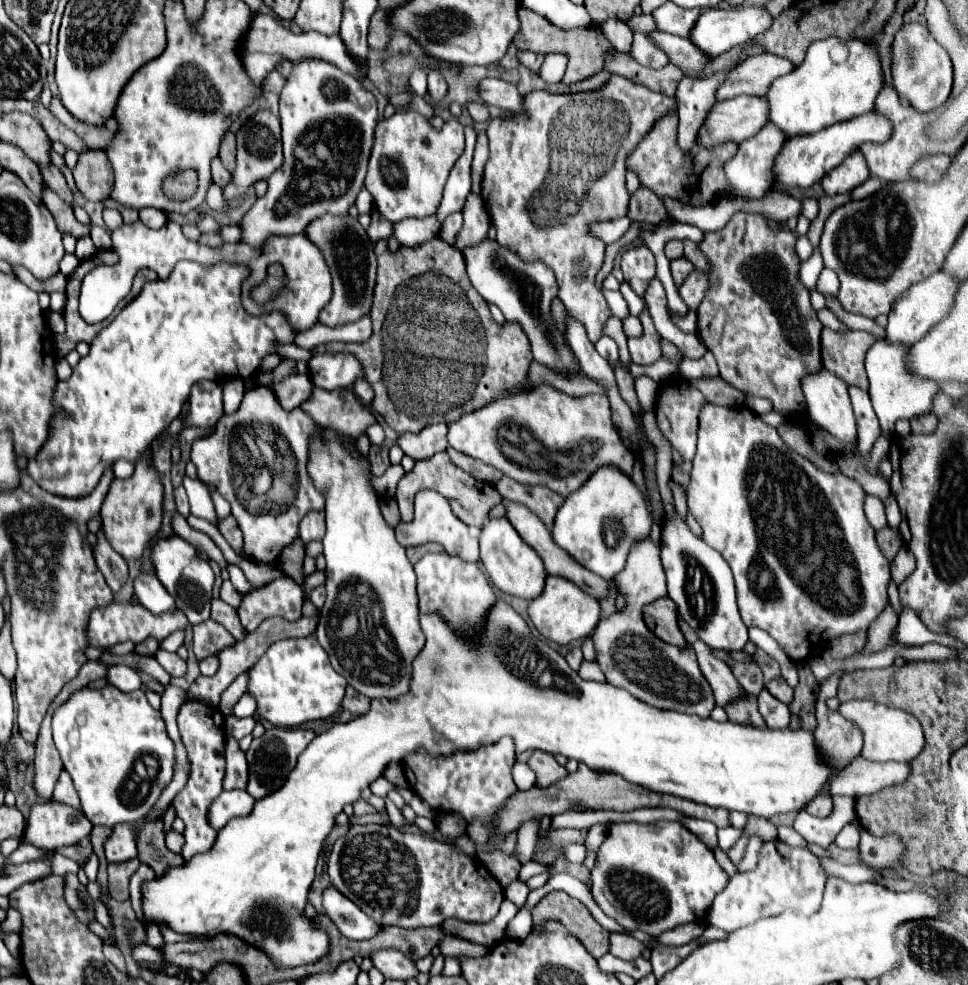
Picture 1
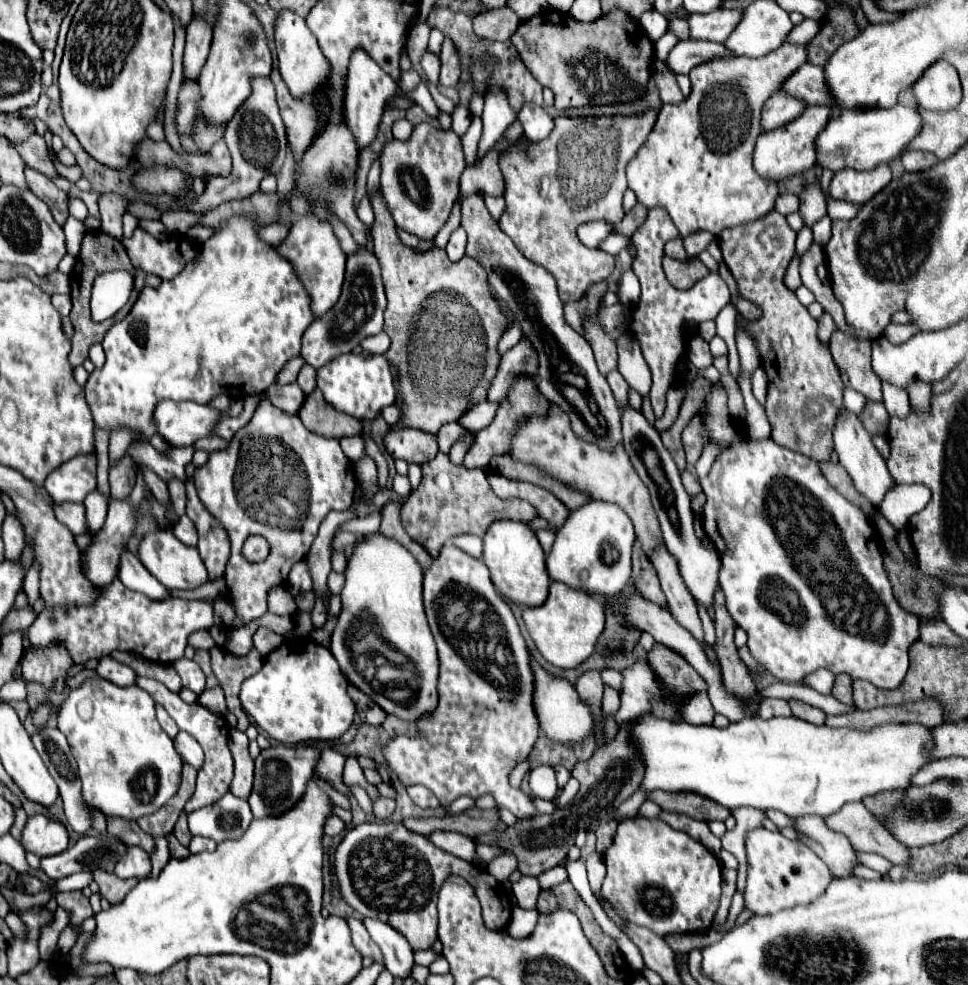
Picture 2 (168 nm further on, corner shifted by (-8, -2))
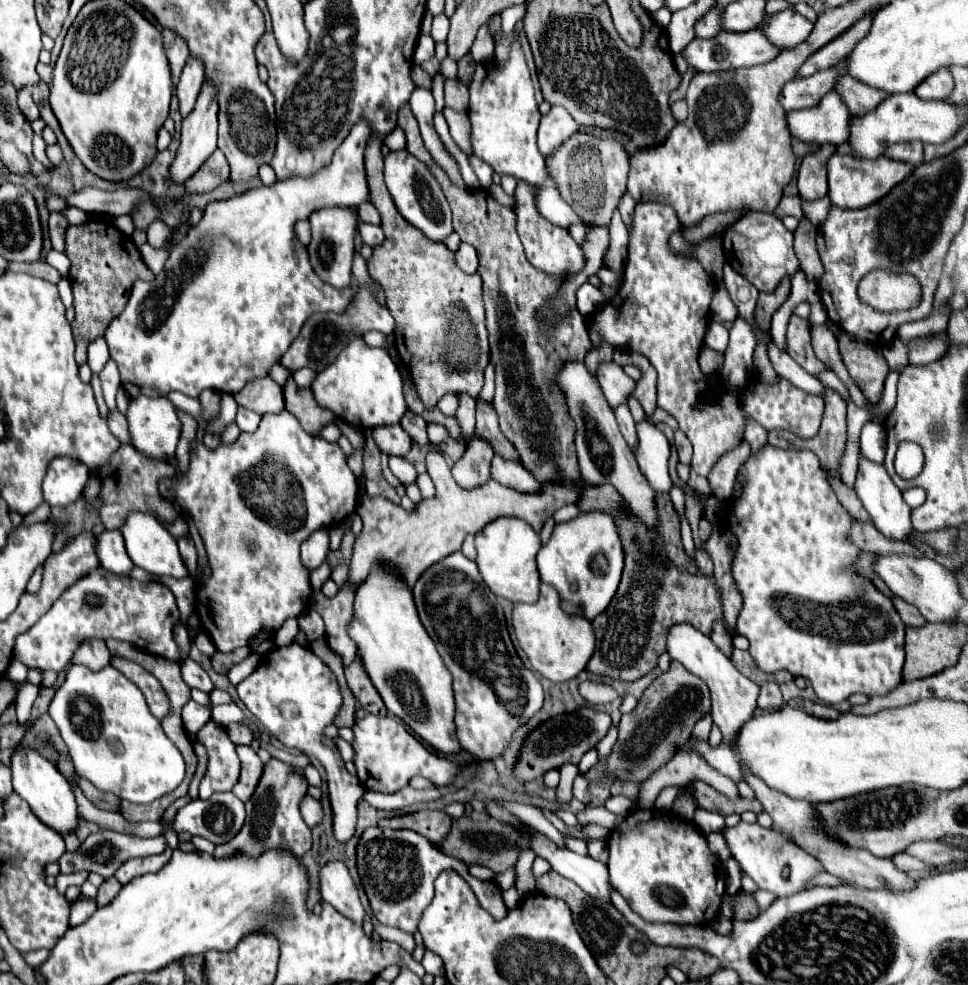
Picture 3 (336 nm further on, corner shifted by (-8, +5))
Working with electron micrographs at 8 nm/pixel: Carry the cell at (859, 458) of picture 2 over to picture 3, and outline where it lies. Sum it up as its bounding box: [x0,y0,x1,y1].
[855,455,911,539]

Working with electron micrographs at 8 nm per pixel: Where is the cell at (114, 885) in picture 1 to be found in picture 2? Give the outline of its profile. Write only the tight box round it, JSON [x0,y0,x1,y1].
[93,870,137,904]

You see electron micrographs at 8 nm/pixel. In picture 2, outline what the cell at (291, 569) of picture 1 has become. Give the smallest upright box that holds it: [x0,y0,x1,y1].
[295,591,315,612]

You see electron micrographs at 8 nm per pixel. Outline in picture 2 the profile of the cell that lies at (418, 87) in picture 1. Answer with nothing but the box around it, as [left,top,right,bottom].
[421,50,441,84]

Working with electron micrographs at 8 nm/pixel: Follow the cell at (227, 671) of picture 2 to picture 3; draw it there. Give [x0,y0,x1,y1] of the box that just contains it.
[227,723,253,745]

